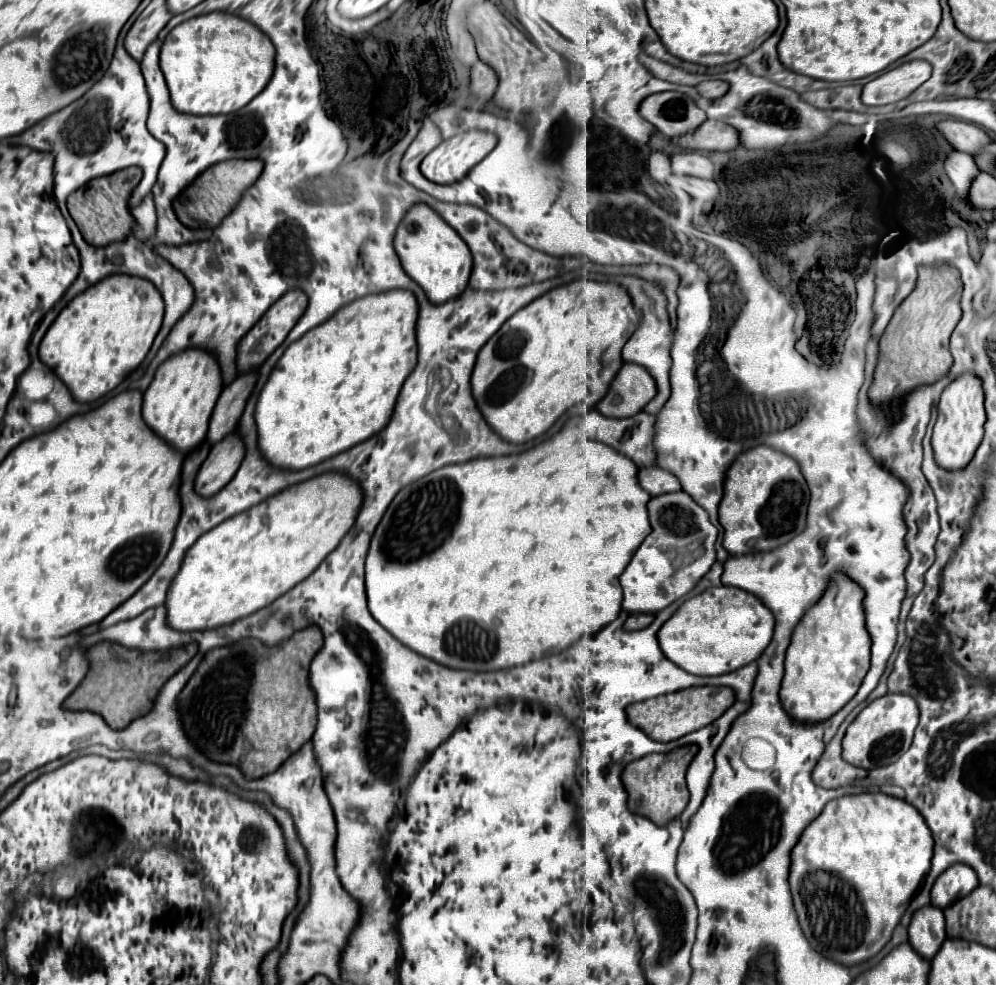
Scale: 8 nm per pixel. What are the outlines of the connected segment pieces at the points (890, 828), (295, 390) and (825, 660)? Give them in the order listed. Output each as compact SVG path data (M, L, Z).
M860 793L860 795L844 795L838 797L830 803L826 803L826 807L822 809L822 813L814 819L814 823L810 823L798 843L794 845L792 853L790 853L790 893L792 893L792 903L794 903L794 911L800 923L800 929L804 933L804 937L808 939L808 943L812 945L814 951L818 951L822 957L840 963L840 965L858 965L870 957L874 957L892 937L894 927L898 925L900 917L906 911L906 903L910 903L910 899L914 897L914 891L918 891L920 881L926 877L926 873L930 871L930 859L932 859L932 849L934 849L934 841L930 835L930 829L926 827L926 821L922 821L922 815L918 815L918 811L914 811L914 807L910 807L910 803L906 803L904 799L896 799L884 793Z
M408 289L374 293L340 307L334 317L294 341L276 363L258 405L258 447L280 469L304 469L382 431L402 383L414 371L418 303Z
M846 573L830 575L824 595L802 615L794 627L788 651L780 699L798 721L822 723L842 709L858 691L870 669L870 633L864 621L864 591Z

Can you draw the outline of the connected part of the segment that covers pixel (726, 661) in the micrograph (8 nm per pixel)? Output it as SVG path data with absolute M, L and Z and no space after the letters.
M708 587L684 601L678 611L660 627L658 643L662 653L694 675L722 675L744 667L760 657L772 641L774 615L752 593L738 587Z

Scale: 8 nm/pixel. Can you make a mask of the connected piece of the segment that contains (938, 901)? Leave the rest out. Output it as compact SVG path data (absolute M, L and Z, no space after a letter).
M952 865L948 867L932 887L932 905L934 907L948 907L954 899L968 895L974 887L978 887L978 879L968 865Z

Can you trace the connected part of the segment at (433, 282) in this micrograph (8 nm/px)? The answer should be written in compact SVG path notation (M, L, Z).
M416 203L408 209L398 225L394 249L404 271L426 291L432 303L446 303L458 297L466 287L472 271L472 255L462 237L426 203Z

